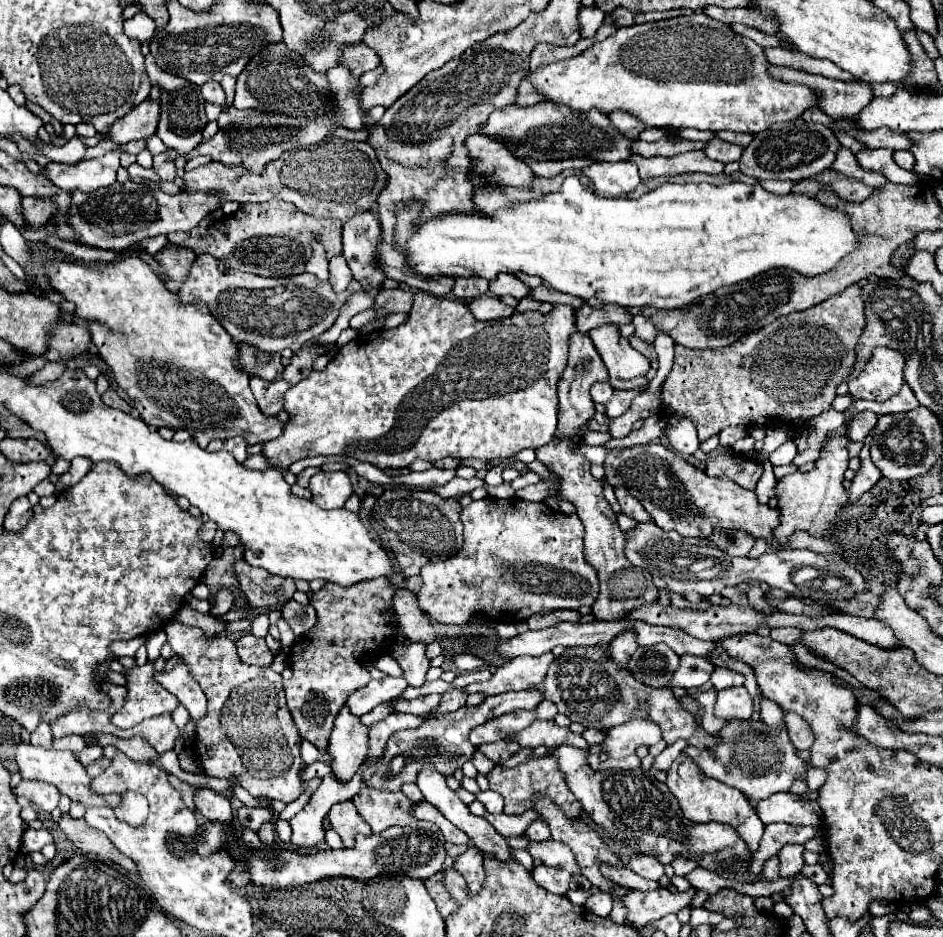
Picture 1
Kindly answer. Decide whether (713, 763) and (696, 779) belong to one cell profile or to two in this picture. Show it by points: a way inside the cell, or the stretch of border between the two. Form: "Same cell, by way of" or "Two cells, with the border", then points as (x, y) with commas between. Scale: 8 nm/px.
Two cells, with the border (683, 753), (693, 759), (709, 777), (738, 789), (754, 804)

